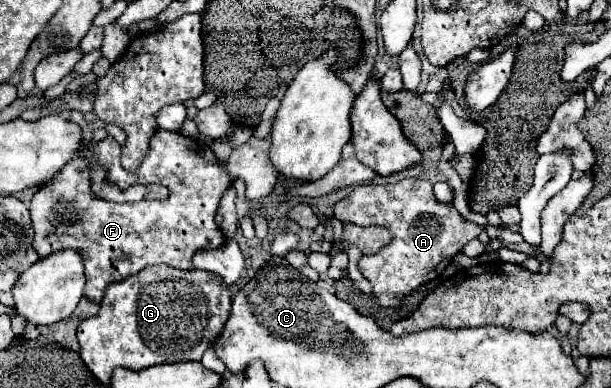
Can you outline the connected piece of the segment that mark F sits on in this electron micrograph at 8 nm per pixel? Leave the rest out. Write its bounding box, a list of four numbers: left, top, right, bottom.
[31,130,279,304]

